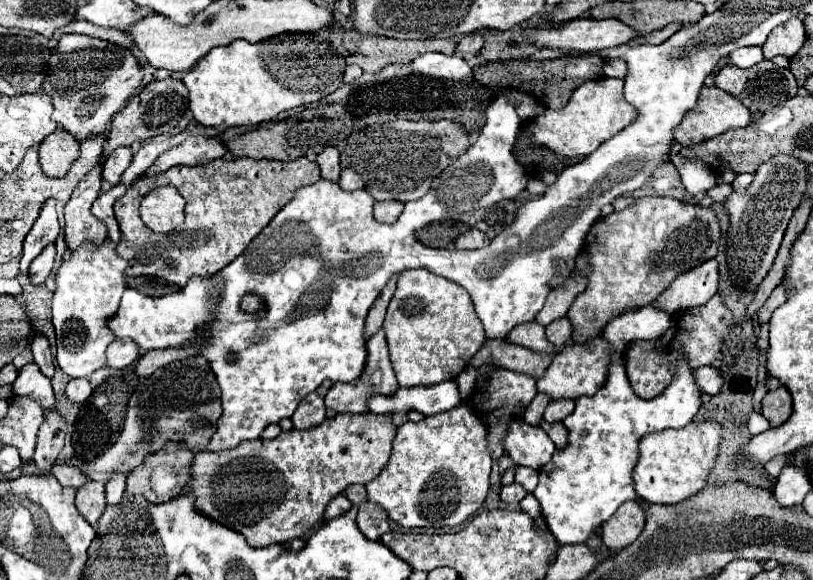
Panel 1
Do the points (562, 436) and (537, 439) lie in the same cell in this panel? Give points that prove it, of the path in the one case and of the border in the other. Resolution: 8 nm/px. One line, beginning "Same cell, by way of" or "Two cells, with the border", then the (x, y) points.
Two cells, with the border (539, 426), (550, 436), (550, 439), (556, 444), (557, 449)

